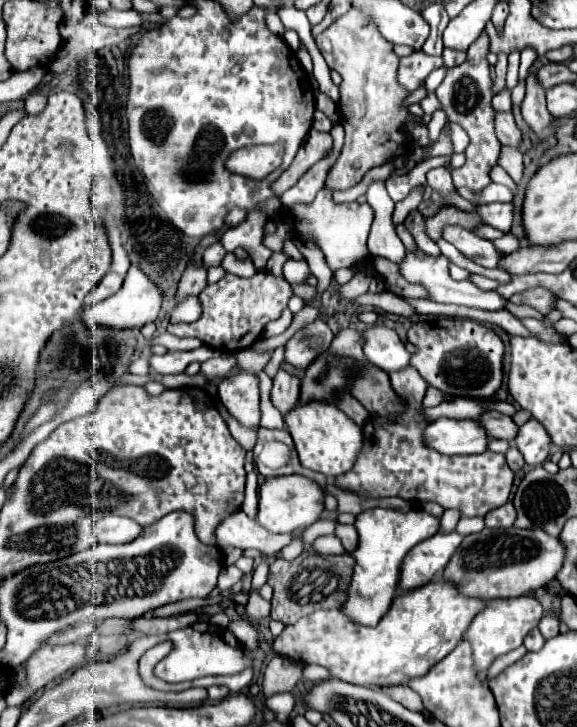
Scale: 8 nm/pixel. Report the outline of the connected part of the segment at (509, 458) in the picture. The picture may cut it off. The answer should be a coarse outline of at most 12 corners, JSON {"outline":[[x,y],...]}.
{"outline":[[510,445],[506,451],[506,463],[512,471],[520,471],[524,467],[524,457],[516,449]]}

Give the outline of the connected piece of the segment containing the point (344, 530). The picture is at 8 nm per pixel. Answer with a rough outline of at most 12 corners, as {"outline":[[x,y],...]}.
{"outline":[[338,525],[336,535],[344,549],[352,553],[358,545],[358,533],[352,525]]}

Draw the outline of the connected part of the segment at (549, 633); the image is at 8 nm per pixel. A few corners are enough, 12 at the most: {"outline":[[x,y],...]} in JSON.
{"outline":[[548,615],[538,629],[544,639],[558,635],[558,619]]}

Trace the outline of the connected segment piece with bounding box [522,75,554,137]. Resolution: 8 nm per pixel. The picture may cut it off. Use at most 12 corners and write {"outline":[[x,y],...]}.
{"outline":[[528,75],[522,117],[538,137],[554,123],[544,89]]}

